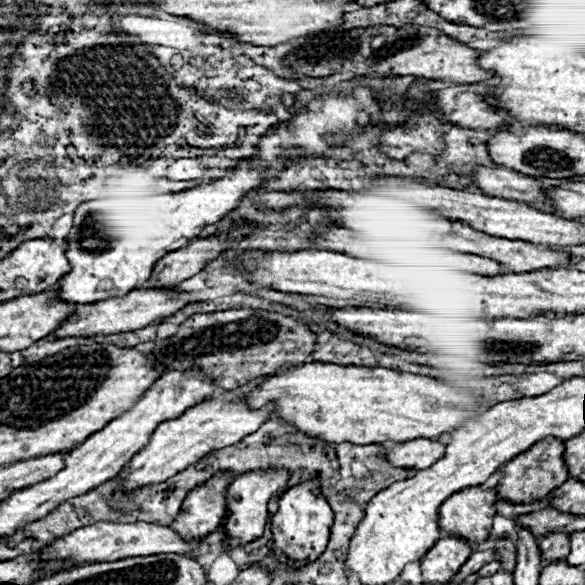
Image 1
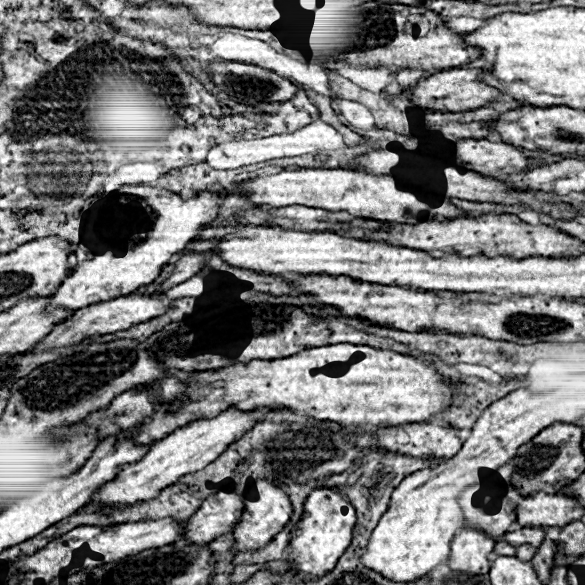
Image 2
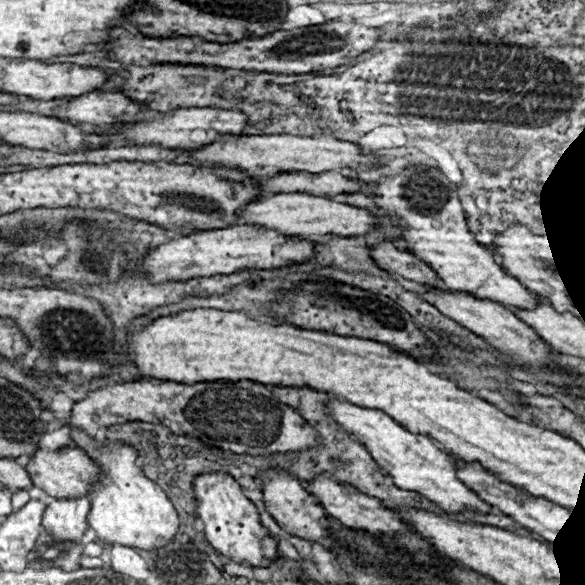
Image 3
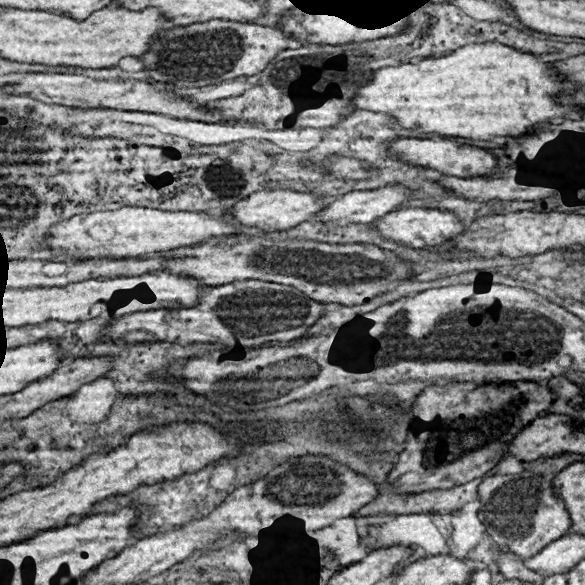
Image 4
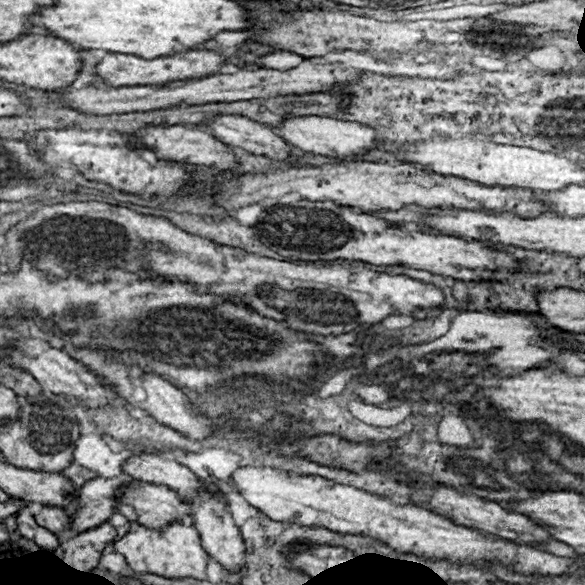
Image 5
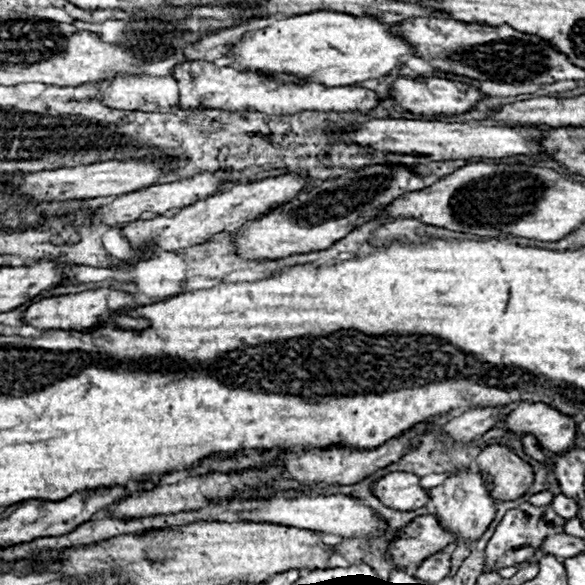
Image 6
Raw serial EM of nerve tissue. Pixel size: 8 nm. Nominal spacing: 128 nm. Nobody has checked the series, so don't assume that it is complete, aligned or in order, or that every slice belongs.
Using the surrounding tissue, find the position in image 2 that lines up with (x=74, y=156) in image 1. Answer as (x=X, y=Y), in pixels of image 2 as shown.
(x=100, y=145)

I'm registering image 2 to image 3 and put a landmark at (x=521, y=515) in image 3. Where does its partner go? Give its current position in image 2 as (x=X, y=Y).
(x=11, y=536)

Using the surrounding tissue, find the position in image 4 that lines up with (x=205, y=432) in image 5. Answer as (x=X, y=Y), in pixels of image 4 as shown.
(x=353, y=515)

